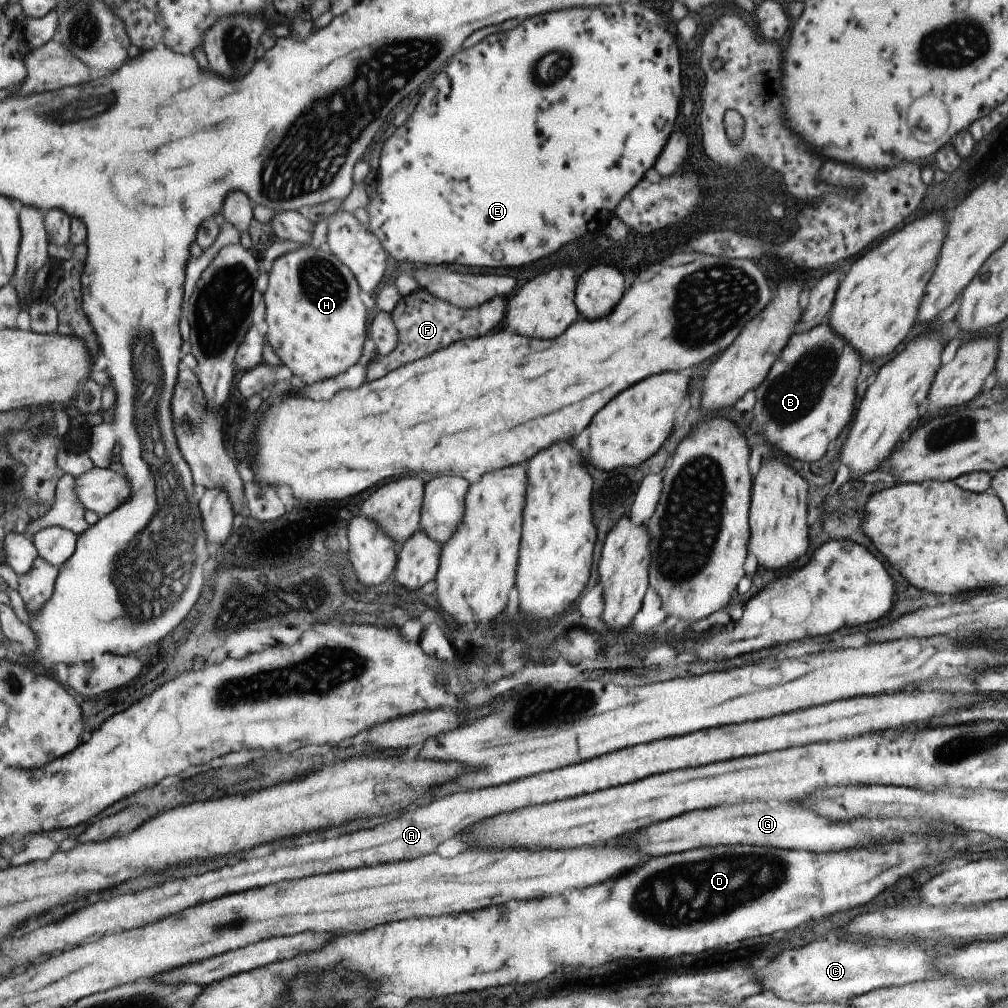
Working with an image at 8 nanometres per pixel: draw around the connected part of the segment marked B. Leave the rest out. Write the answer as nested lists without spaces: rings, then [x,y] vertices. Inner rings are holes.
[[[821,322],[803,334],[793,334],[763,382],[755,389],[757,400],[753,418],[757,422],[757,430],[761,432],[763,438],[773,442],[775,448],[789,454],[791,458],[805,462],[821,458],[829,442],[833,442],[839,436],[839,432],[849,424],[853,416],[853,398],[855,398],[853,386],[859,368],[861,368],[859,354],[841,336],[837,336],[827,322]]]

